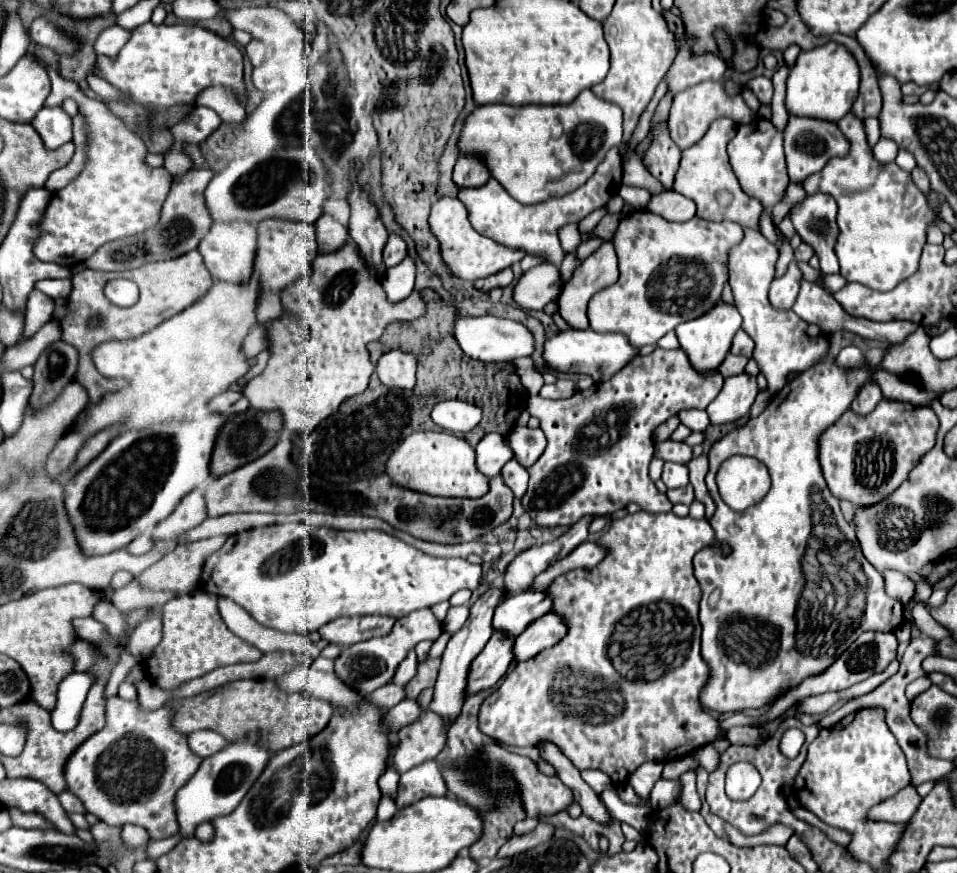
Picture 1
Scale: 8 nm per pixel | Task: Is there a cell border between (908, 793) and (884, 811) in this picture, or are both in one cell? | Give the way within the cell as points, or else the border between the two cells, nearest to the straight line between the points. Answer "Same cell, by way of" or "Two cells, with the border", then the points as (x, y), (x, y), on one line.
Same cell, by way of (899, 808)

